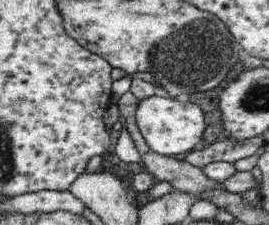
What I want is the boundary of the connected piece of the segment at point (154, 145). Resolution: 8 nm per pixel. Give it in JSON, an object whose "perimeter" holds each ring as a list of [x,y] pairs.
{"perimeter":[[[162,92],[139,102],[137,125],[149,148],[163,156],[175,156],[191,151],[201,141],[206,129],[205,114],[197,104],[173,100]]]}

